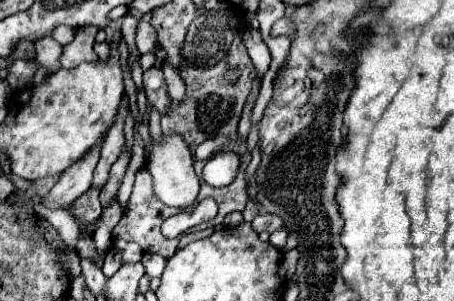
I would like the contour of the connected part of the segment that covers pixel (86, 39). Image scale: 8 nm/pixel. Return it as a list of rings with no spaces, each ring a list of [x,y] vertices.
[[[84,26],[84,28],[76,30],[74,42],[64,46],[64,52],[62,52],[62,58],[60,58],[62,68],[72,70],[72,68],[76,68],[82,62],[98,62],[98,56],[92,50],[96,32],[98,32],[96,26]]]

